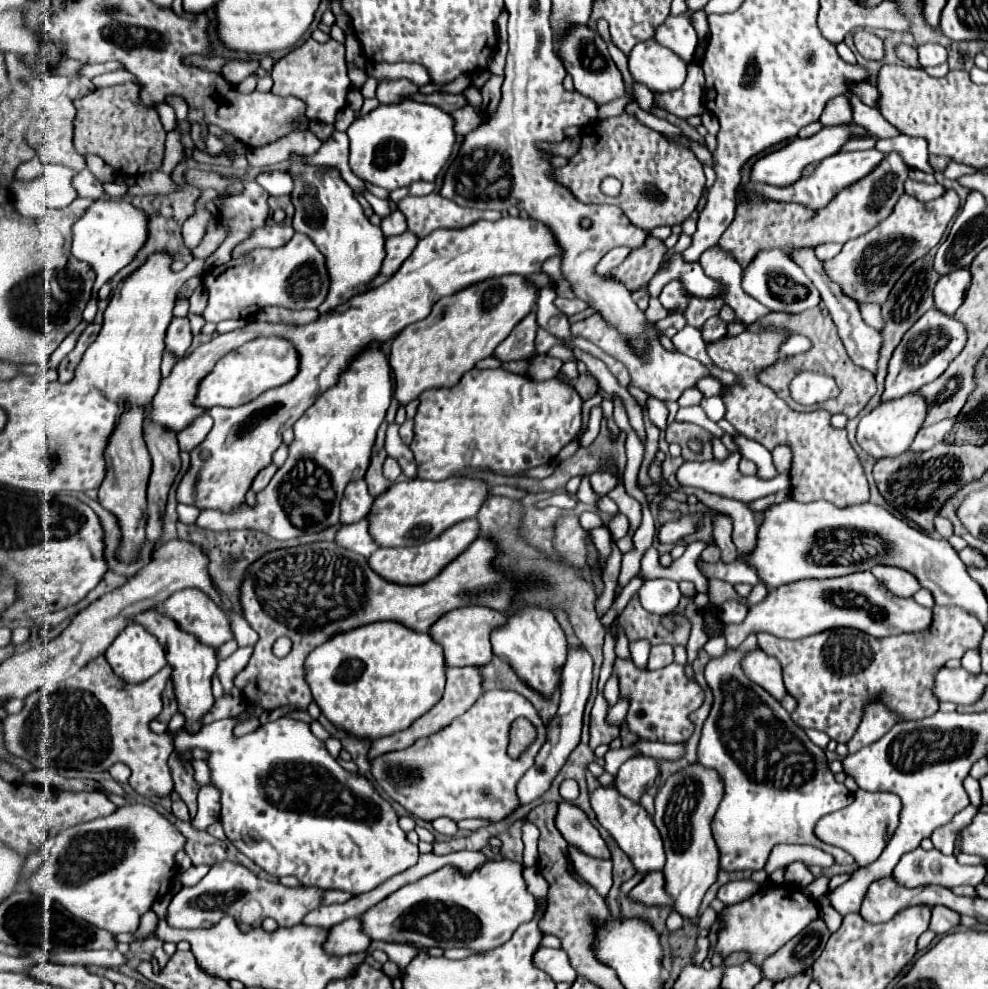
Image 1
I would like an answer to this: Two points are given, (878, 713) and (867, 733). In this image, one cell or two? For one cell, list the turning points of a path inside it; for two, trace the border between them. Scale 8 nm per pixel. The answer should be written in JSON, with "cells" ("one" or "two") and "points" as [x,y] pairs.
{"cells":"one","points":[[875,725]]}

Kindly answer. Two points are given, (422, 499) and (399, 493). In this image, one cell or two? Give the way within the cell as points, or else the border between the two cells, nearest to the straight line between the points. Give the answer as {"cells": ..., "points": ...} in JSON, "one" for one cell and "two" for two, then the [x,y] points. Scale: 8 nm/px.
{"cells":"one","points":[[415,490]]}

